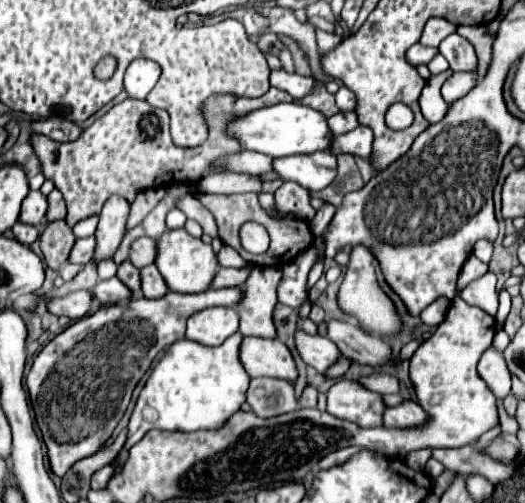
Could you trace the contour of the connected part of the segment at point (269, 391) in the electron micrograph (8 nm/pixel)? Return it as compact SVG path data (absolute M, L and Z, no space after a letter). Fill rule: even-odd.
M270 377L250 379L246 403L258 417L276 417L282 413L290 413L298 407L292 383Z

